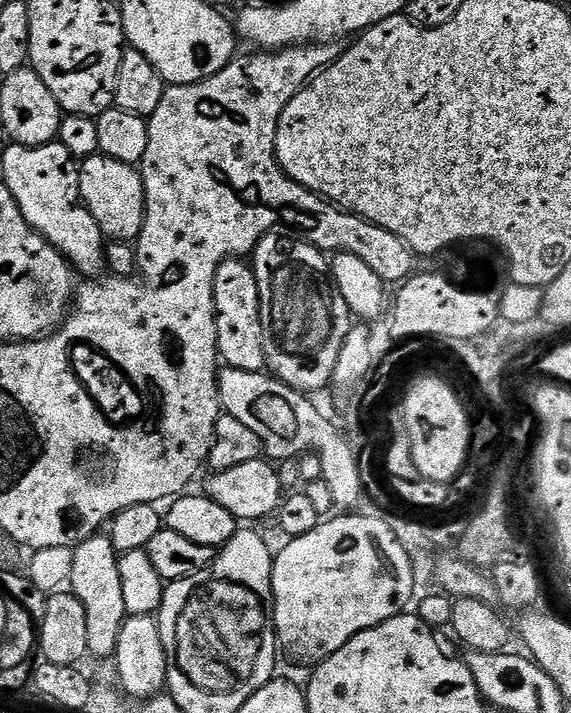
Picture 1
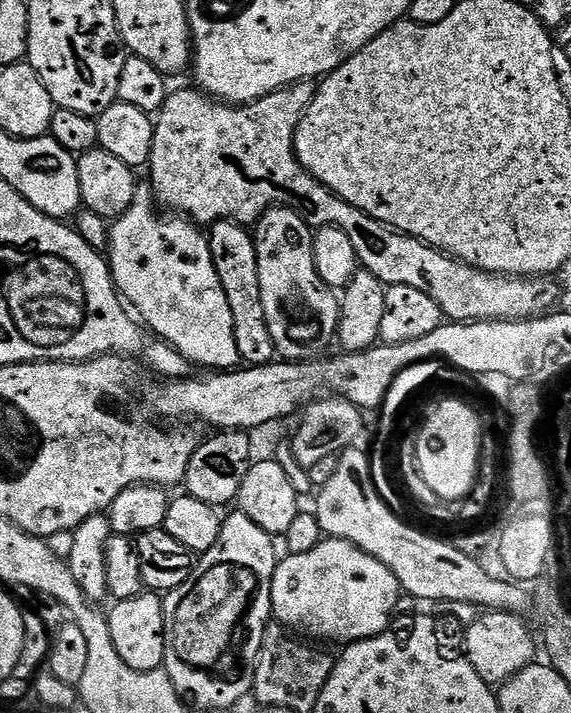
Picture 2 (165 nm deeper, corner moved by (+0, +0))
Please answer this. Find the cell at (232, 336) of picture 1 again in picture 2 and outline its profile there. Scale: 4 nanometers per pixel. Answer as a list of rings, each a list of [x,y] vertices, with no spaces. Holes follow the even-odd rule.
[[[218,220],[211,225],[207,238],[214,266],[218,270],[218,278],[222,282],[222,290],[226,290],[226,302],[230,302],[230,314],[234,314],[234,342],[238,342],[241,361],[248,366],[273,363],[278,353],[274,338],[270,336],[270,326],[266,324],[266,310],[262,310],[262,290],[258,286],[258,258],[253,233],[245,225],[237,224],[235,220]]]

